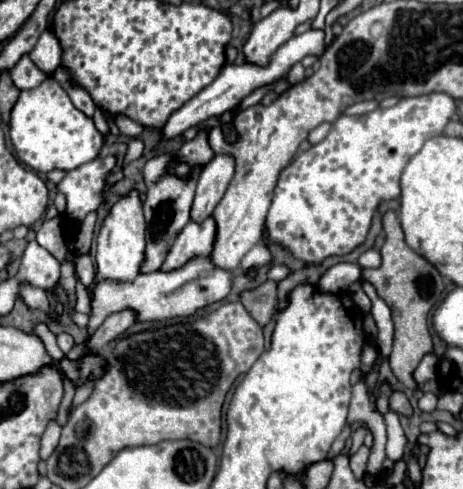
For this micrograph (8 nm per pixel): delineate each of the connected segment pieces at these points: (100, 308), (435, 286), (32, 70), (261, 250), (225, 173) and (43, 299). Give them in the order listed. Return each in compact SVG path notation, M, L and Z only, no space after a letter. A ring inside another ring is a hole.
M194 256L184 266L170 272L154 270L140 274L132 284L108 284L108 280L104 280L92 290L94 298L86 338L90 338L112 312L120 312L120 308L136 308L138 320L168 320L176 316L192 316L196 310L212 302L224 300L230 292L230 284L232 274L228 270L218 268L210 260L210 256Z
M388 210L382 216L382 228L384 228L384 244L380 248L382 254L382 264L378 268L362 268L360 280L370 282L378 296L390 306L392 310L392 322L394 322L394 346L392 354L388 358L390 368L394 376L406 386L406 388L416 388L416 382L412 378L414 368L422 360L426 352L432 352L432 340L428 332L428 312L430 308L440 300L444 282L440 272L420 254L416 254L412 248L406 246L404 234L400 230L400 222L396 212Z
M24 54L24 56L14 64L14 68L10 68L10 76L12 76L16 88L20 88L20 90L36 88L36 86L40 86L40 84L48 78L48 74L42 72L42 70L28 58L28 54Z
M256 244L254 248L249 251L249 256L242 258L242 268L254 268L254 266L262 266L262 264L270 264L272 261L271 253L266 250L266 246Z
M216 154L200 174L194 204L192 204L192 220L204 220L222 200L230 180L234 176L234 156L232 154Z
M24 284L20 286L18 296L22 298L22 302L28 308L38 308L38 310L50 310L50 302L48 302L48 294L42 288L34 288L32 284Z

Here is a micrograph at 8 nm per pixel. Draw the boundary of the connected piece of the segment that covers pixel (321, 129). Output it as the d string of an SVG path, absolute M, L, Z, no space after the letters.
M320 124L320 126L316 126L316 128L308 134L308 142L310 142L312 146L318 144L318 142L322 142L322 140L326 138L328 130L330 130L330 124Z

